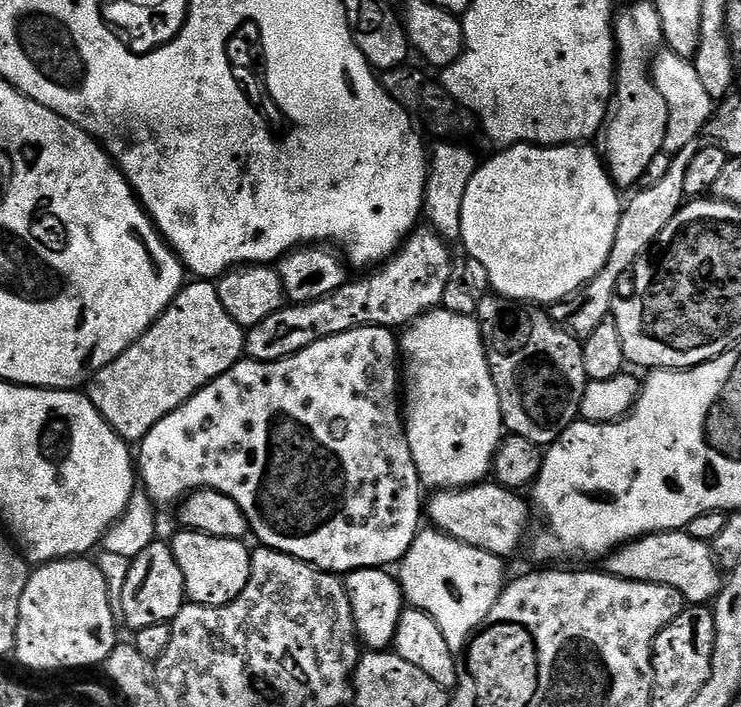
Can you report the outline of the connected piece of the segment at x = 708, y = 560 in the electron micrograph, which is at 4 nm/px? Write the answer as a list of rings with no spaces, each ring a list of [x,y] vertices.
[[[687,530],[656,532],[653,536],[629,541],[611,553],[606,563],[608,575],[621,576],[623,580],[670,586],[681,592],[685,601],[692,606],[704,606],[715,601],[722,587],[722,569],[716,562],[711,543],[695,540]]]

